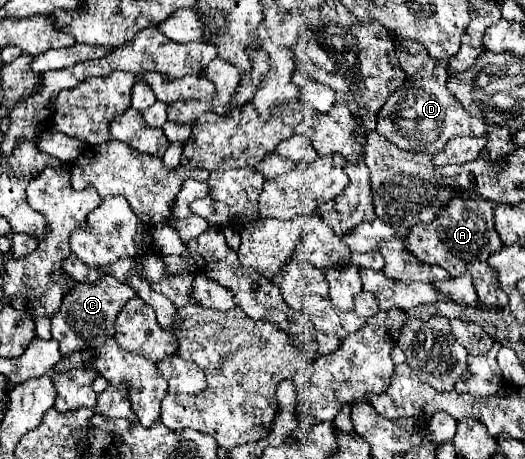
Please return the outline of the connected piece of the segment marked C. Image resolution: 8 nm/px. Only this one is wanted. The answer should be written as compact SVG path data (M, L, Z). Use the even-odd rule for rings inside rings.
M107 274L103 280L95 280L95 284L77 284L75 292L69 294L59 312L51 318L51 334L61 344L61 352L77 352L103 344L107 338L115 334L115 318L121 312L123 304L135 296L133 288L125 282L115 280L115 276Z

